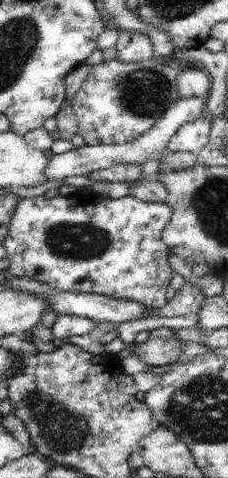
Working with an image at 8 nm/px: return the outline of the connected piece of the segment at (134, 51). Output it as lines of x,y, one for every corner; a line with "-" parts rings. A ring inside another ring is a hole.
119,30
115,49
115,59
122,63
142,62
154,57
150,38
138,31

